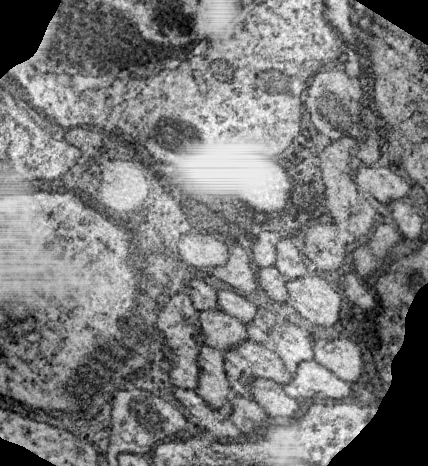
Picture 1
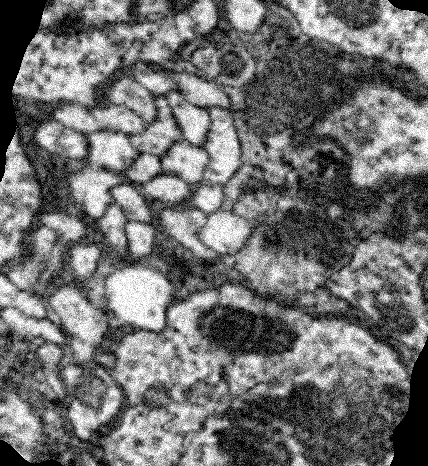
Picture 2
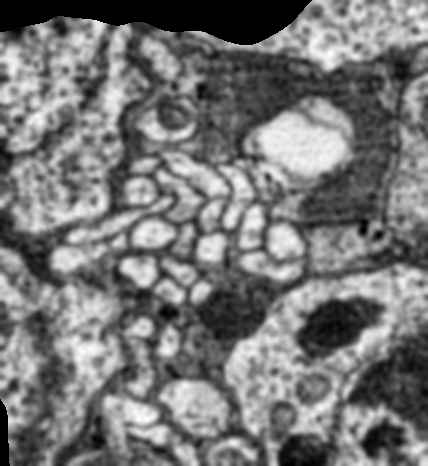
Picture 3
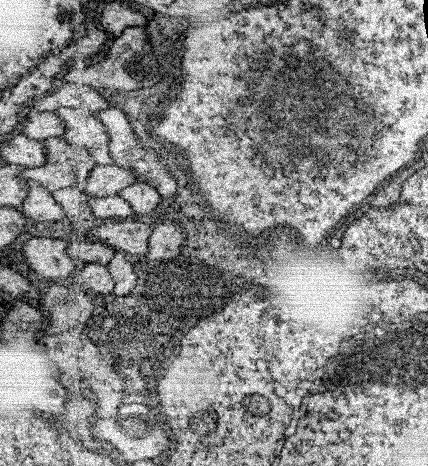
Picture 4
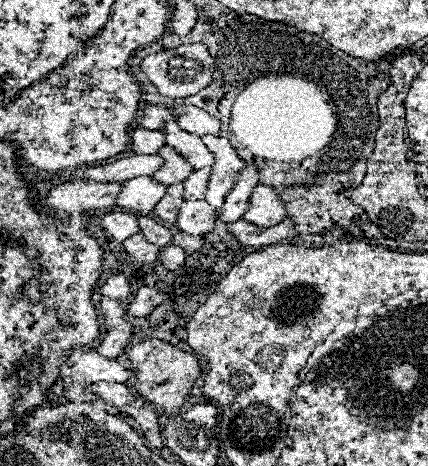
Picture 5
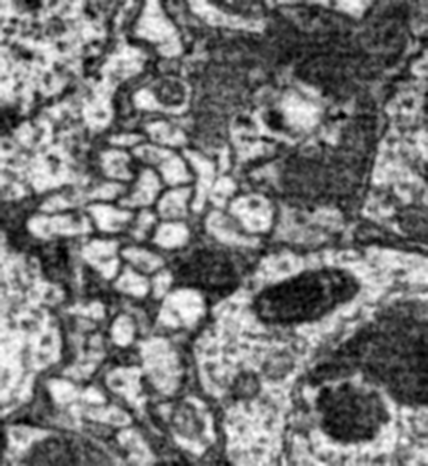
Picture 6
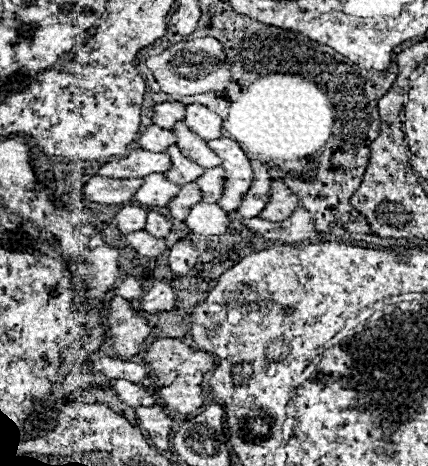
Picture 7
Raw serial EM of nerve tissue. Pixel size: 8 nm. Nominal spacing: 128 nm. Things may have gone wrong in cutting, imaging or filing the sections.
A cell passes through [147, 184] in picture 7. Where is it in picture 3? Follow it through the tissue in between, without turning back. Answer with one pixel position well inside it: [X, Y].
[150, 233]

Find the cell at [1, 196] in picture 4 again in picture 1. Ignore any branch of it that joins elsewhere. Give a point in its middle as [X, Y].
[310, 378]

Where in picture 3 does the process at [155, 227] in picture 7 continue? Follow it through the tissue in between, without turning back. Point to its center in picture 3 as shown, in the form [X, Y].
[186, 273]

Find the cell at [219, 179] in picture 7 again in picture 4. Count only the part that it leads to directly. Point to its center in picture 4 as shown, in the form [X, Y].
[105, 182]

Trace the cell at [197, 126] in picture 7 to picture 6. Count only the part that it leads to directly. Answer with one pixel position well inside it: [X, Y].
[164, 133]

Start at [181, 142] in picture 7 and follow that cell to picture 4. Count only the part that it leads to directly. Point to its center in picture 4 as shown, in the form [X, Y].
[85, 130]

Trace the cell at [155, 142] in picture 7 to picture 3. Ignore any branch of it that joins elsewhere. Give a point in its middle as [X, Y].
[136, 191]

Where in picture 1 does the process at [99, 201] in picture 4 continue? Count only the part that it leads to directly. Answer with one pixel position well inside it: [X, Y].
[242, 309]

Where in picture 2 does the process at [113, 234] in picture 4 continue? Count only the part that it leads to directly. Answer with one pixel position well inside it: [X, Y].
[185, 228]

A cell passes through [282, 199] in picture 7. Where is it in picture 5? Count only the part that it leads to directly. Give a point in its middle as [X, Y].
[267, 210]

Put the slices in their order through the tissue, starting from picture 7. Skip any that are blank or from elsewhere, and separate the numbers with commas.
7, 5, 3, 6, 2, 1, 4

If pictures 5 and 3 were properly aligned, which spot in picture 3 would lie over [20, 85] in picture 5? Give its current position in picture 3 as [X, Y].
[22, 145]

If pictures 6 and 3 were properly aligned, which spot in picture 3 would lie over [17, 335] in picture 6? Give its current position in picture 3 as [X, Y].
[54, 360]

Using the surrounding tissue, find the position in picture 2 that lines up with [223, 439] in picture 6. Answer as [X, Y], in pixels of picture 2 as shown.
[123, 429]

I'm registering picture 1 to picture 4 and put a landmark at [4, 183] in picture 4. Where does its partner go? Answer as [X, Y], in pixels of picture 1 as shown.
[324, 391]

